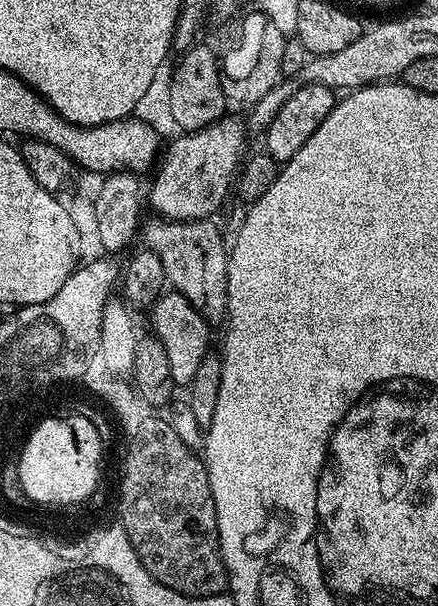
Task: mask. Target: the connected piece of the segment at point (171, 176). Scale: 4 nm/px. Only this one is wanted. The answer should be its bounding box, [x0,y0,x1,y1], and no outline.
[149,116,245,221]

